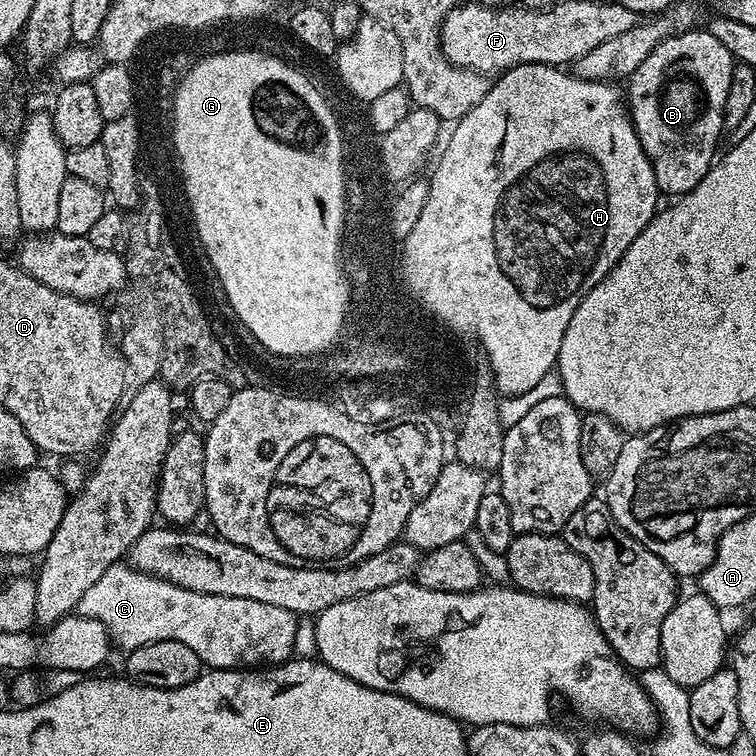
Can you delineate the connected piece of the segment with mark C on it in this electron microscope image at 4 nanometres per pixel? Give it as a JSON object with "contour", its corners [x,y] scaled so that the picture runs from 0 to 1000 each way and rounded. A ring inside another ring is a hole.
{"contour":[[[157,743],[144,749],[135,765],[119,775],[108,787],[99,808],[118,815],[135,828],[140,828],[144,848],[163,860],[193,854],[198,849],[246,849],[257,865],[262,865],[266,880],[276,885],[316,885],[329,873],[333,881],[364,881],[377,877],[389,868],[392,854],[392,828],[394,816],[373,802],[354,802],[352,796],[336,796],[336,791],[307,791],[294,786],[270,786],[262,780],[249,780],[213,762],[201,762],[197,757],[185,757],[173,745]]]}

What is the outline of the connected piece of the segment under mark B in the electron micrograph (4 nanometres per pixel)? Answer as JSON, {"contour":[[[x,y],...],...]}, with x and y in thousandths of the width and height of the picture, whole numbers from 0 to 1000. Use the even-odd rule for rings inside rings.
{"contour":[[[921,41],[899,42],[896,48],[881,50],[828,106],[828,136],[836,164],[841,168],[849,196],[854,198],[854,209],[860,209],[874,255],[884,262],[906,259],[918,251],[918,246],[923,246],[923,241],[929,241],[948,205],[947,189],[952,185],[952,175],[959,173],[960,119],[966,119],[971,78],[966,66],[955,61],[942,44]]]}

